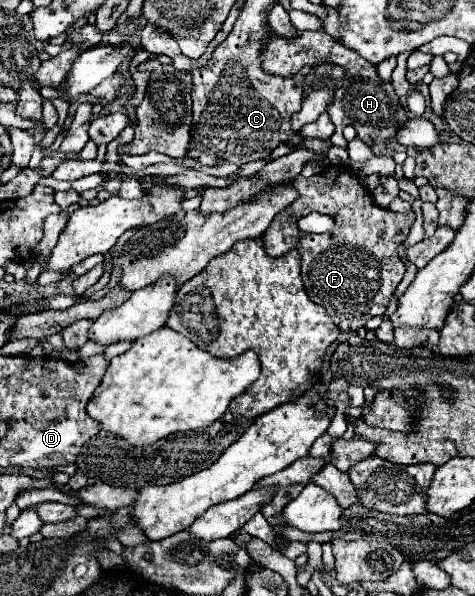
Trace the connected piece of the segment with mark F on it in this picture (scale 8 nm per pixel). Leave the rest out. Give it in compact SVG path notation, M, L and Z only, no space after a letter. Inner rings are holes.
M326 168L312 178L296 176L292 184L300 196L278 214L264 232L264 250L272 258L298 250L302 258L302 280L310 300L324 306L340 330L356 332L370 318L386 312L390 294L394 294L404 278L406 268L398 258L396 246L408 238L414 212L398 214L378 208L370 192L362 188L360 178L346 168ZM312 210L332 216L334 228L326 234L306 234L298 230L296 220Z

